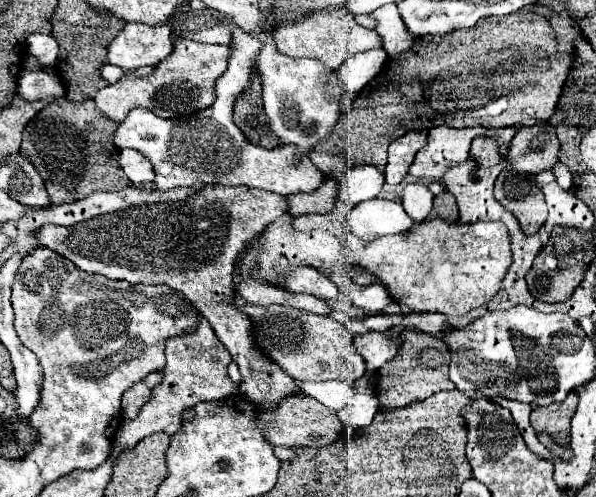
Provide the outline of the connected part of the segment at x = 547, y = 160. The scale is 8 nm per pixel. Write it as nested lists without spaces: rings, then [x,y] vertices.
[[[537,122],[531,128],[521,128],[509,144],[507,162],[521,172],[539,174],[551,170],[559,158],[561,144],[555,134],[555,126],[549,122]]]

